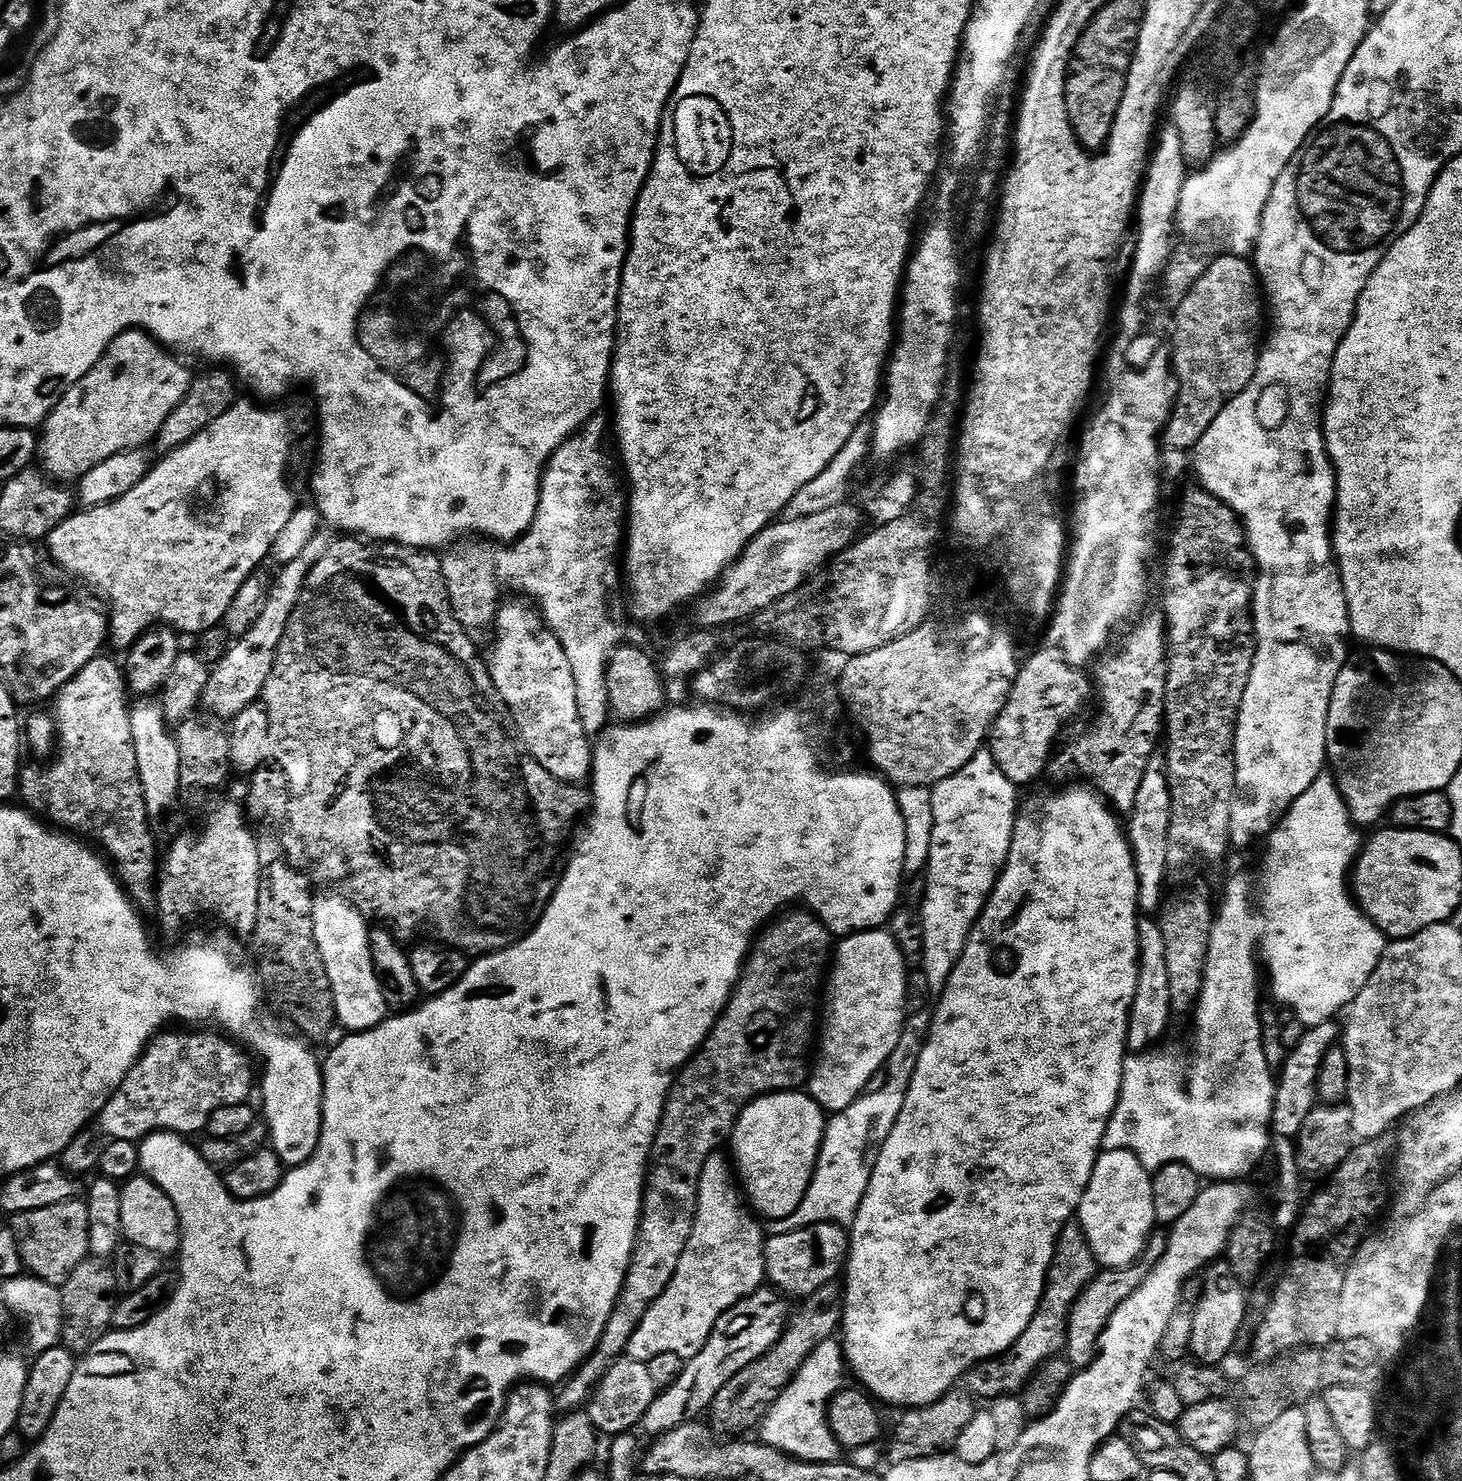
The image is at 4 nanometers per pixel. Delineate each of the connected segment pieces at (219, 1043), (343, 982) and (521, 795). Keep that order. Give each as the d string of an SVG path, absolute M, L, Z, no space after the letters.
M173 1030L161 1031L148 1044L148 1048L140 1055L140 1061L134 1066L134 1070L130 1070L130 1074L126 1074L126 1082L122 1082L122 1086L118 1086L116 1093L110 1098L110 1102L106 1102L106 1106L98 1113L98 1124L100 1120L99 1131L103 1133L109 1141L118 1139L132 1140L139 1142L145 1136L149 1136L151 1132L178 1132L181 1134L192 1134L188 1132L203 1133L208 1127L208 1119L214 1110L218 1110L222 1106L234 1106L235 1104L245 1103L249 1099L248 1091L253 1091L254 1080L252 1084L252 1064L249 1053L237 1041L229 1038L227 1035L216 1032L204 1032L208 1030L184 1030L188 1032L172 1032Z
M317 895L312 902L314 942L318 942L318 954L322 954L326 974L330 974L339 1027L348 1028L344 1030L349 1033L376 1028L390 1015L386 998L382 998L382 986L378 986L378 974L374 970L370 924L364 921L365 913L361 912L344 896Z
M336 538L333 539L330 550L326 550L326 555L310 570L306 578L306 586L302 590L302 598L286 626L286 634L278 646L278 654L274 658L274 670L270 670L270 678L266 678L266 686L262 703L264 709L268 712L270 718L270 742L272 743L272 755L270 767L265 766L258 772L251 773L252 789L248 792L246 799L246 812L253 821L264 820L269 816L274 823L280 824L279 835L282 837L285 853L289 857L297 858L305 852L308 860L320 872L329 872L336 876L341 872L344 876L356 876L368 864L368 885L364 888L364 900L368 903L367 911L377 916L377 921L391 926L397 937L401 941L415 941L419 932L433 932L435 939L441 945L454 948L458 952L467 954L472 958L479 958L494 952L500 952L503 948L508 948L512 944L517 944L523 940L536 924L543 918L544 912L548 908L548 903L552 901L552 896L558 890L560 878L564 875L566 867L566 852L564 856L564 843L572 836L572 831L576 828L576 823L580 820L580 815L591 813L592 794L587 787L580 784L567 784L565 780L554 778L546 766L542 766L530 754L530 750L525 746L520 731L512 722L512 711L506 706L502 694L494 686L492 676L488 672L488 665L485 657L480 656L477 641L473 640L469 633L464 631L464 627L454 618L454 610L450 606L450 594L446 590L446 582L442 574L440 565L441 557L435 551L425 550L423 548L406 548L403 544L394 544L391 542L369 542L364 538Z

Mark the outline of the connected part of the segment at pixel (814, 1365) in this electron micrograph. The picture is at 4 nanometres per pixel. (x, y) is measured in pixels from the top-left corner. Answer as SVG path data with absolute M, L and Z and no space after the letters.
M834 1338L818 1345L764 1417L760 1427L761 1441L798 1460L813 1464L835 1463L842 1449L828 1425L828 1406L845 1387L844 1372L846 1376L843 1345Z

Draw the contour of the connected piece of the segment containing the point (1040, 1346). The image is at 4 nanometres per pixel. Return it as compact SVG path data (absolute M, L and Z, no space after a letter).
M1069 1222L1060 1231L1060 1236L1056 1240L1054 1258L1048 1271L1048 1281L1030 1326L1026 1326L1022 1338L1018 1338L1016 1345L1009 1348L1003 1356L998 1356L995 1360L983 1360L981 1364L975 1364L972 1367L966 1377L967 1391L973 1397L979 1398L981 1401L983 1401L982 1399L987 1400L987 1402L1023 1393L1025 1384L1032 1379L1033 1374L1047 1360L1057 1359L1067 1349L1070 1310L1085 1286L1095 1278L1097 1271L1096 1259L1090 1250L1088 1239L1085 1238L1083 1230L1080 1229L1079 1223Z

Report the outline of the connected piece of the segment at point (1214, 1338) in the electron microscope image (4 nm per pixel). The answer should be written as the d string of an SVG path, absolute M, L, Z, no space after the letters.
M1226 1260L1213 1261L1205 1269L1204 1275L1189 1351L1194 1360L1196 1358L1208 1366L1214 1366L1222 1363L1231 1354L1240 1336L1248 1312L1248 1290Z

